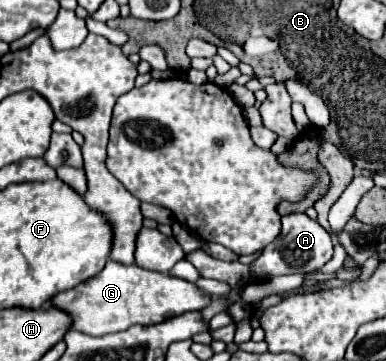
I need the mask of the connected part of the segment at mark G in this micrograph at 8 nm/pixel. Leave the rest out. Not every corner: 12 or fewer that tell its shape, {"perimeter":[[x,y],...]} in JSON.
{"perimeter":[[104,269],[50,305],[86,335],[154,325],[210,297],[168,273]]}

